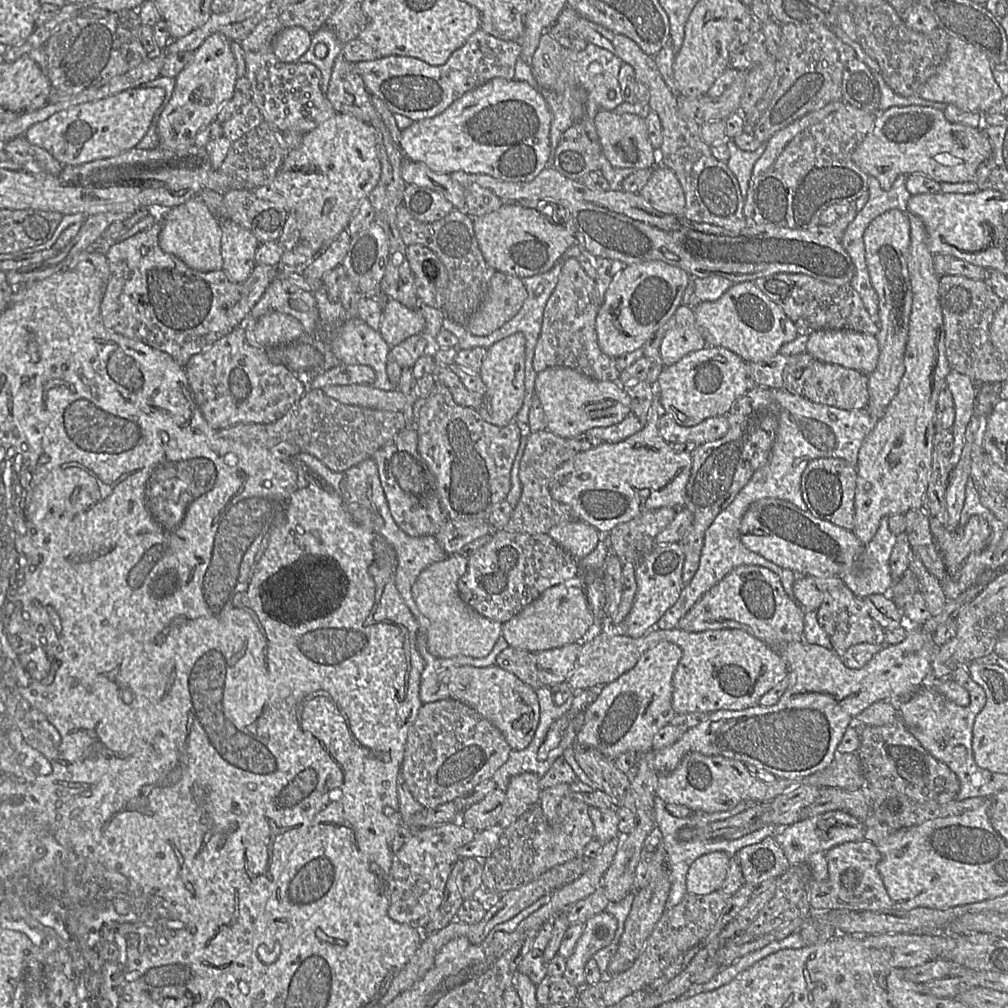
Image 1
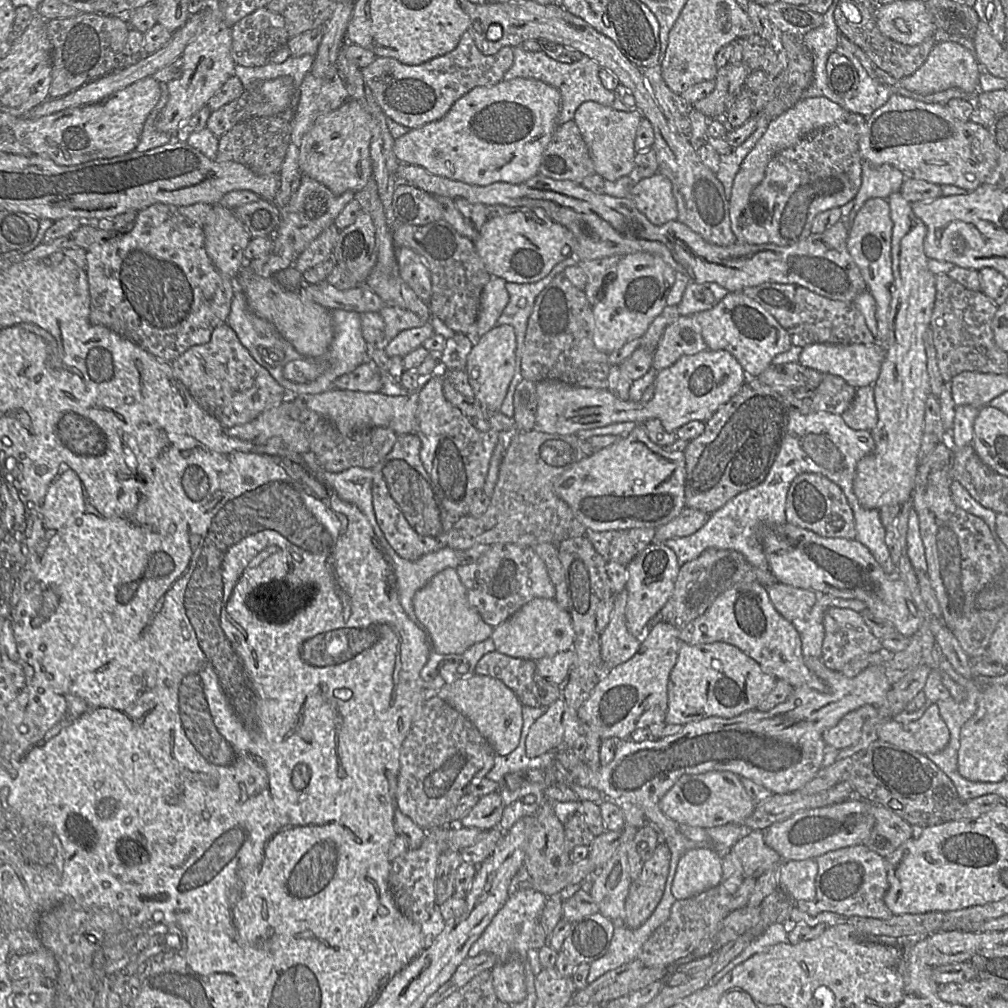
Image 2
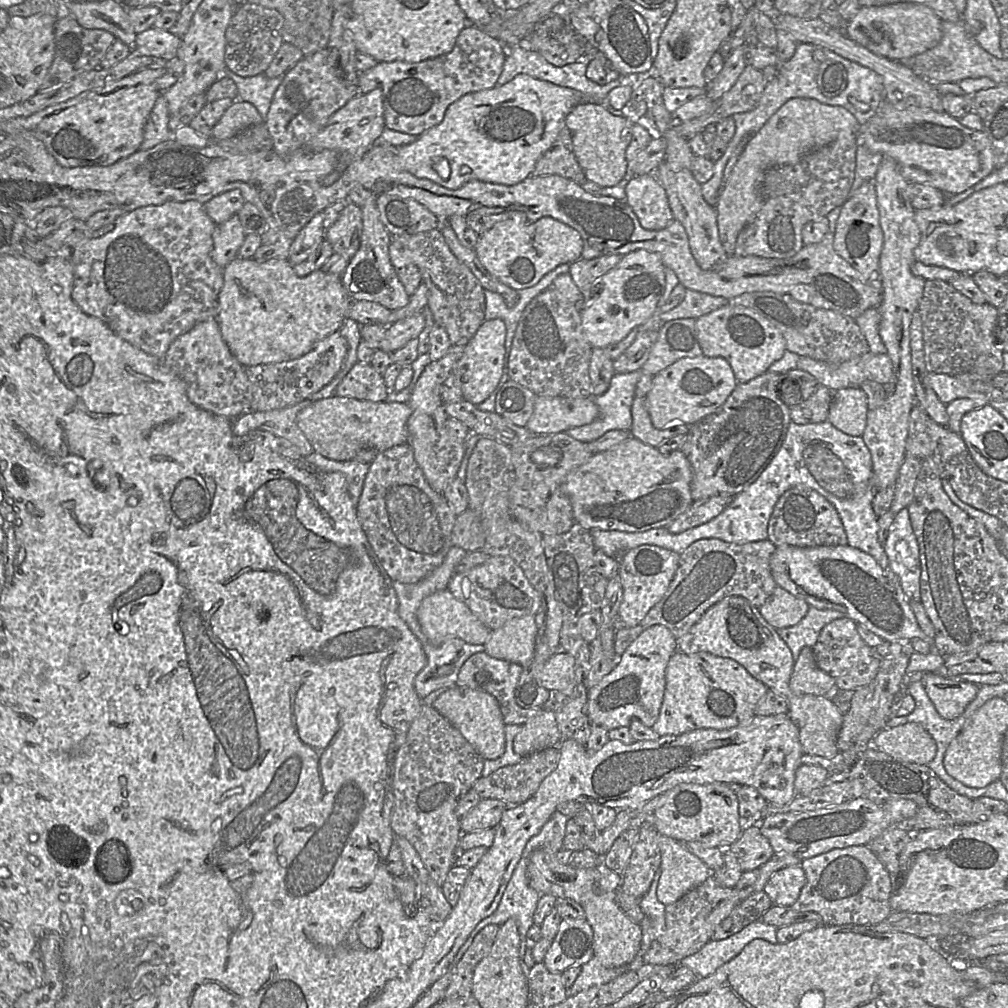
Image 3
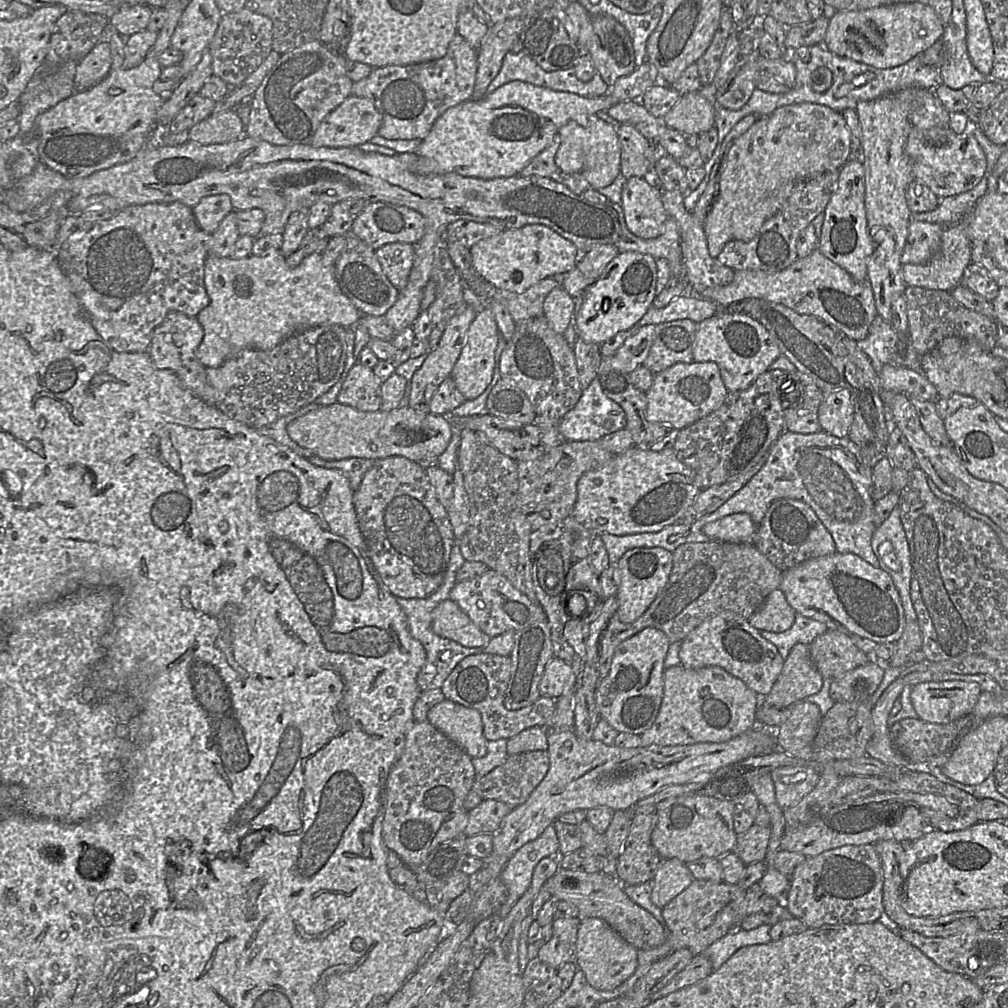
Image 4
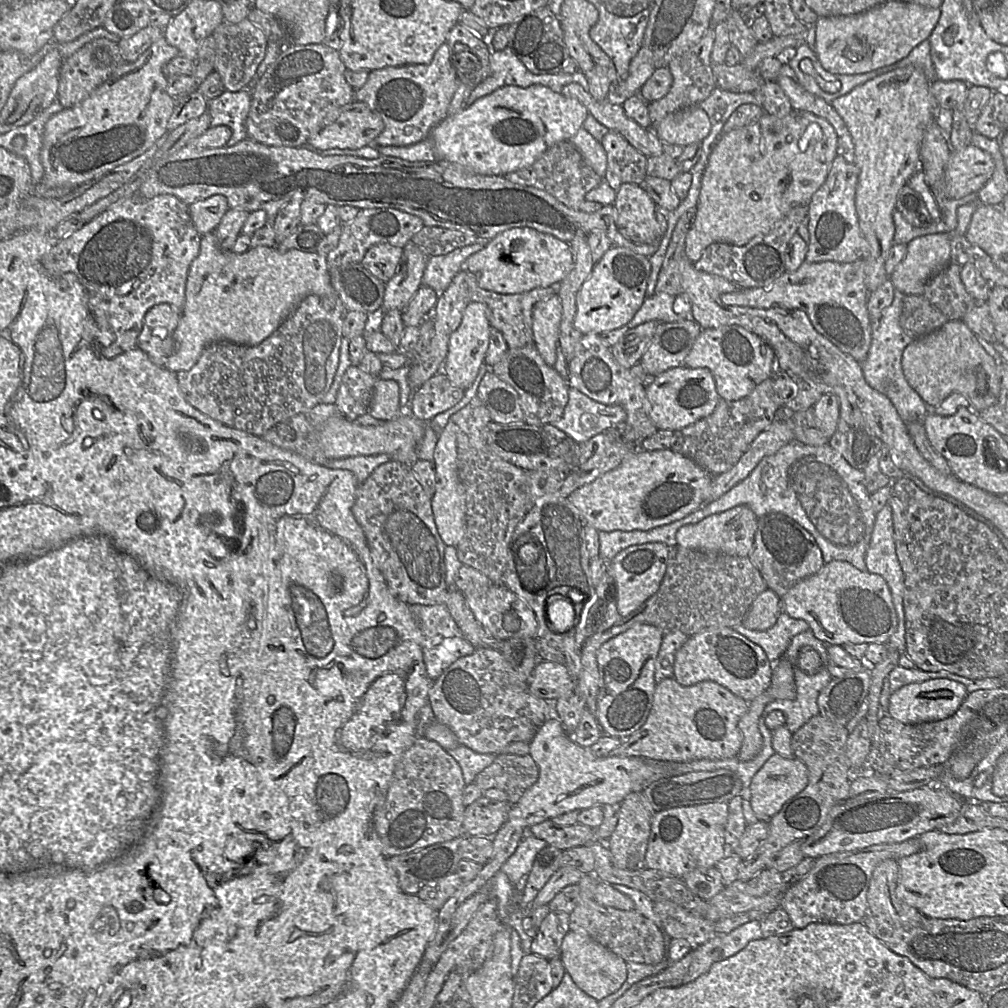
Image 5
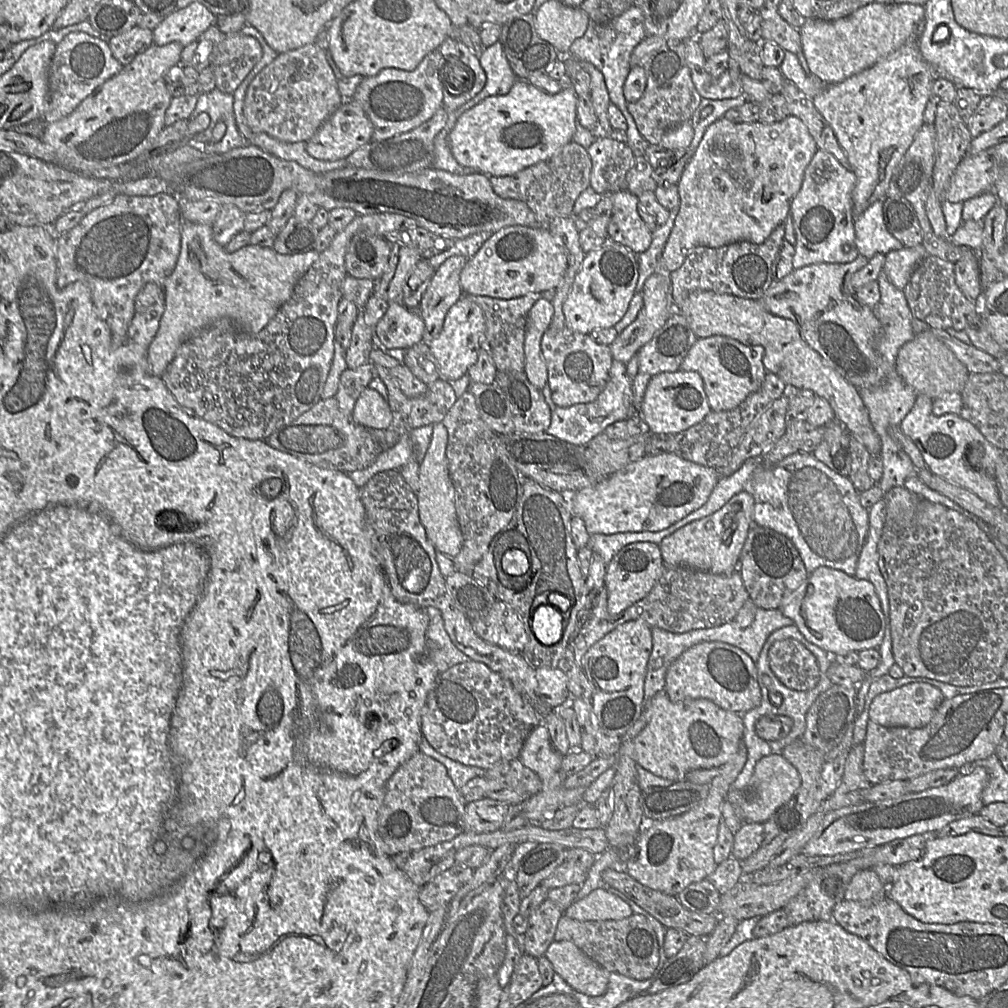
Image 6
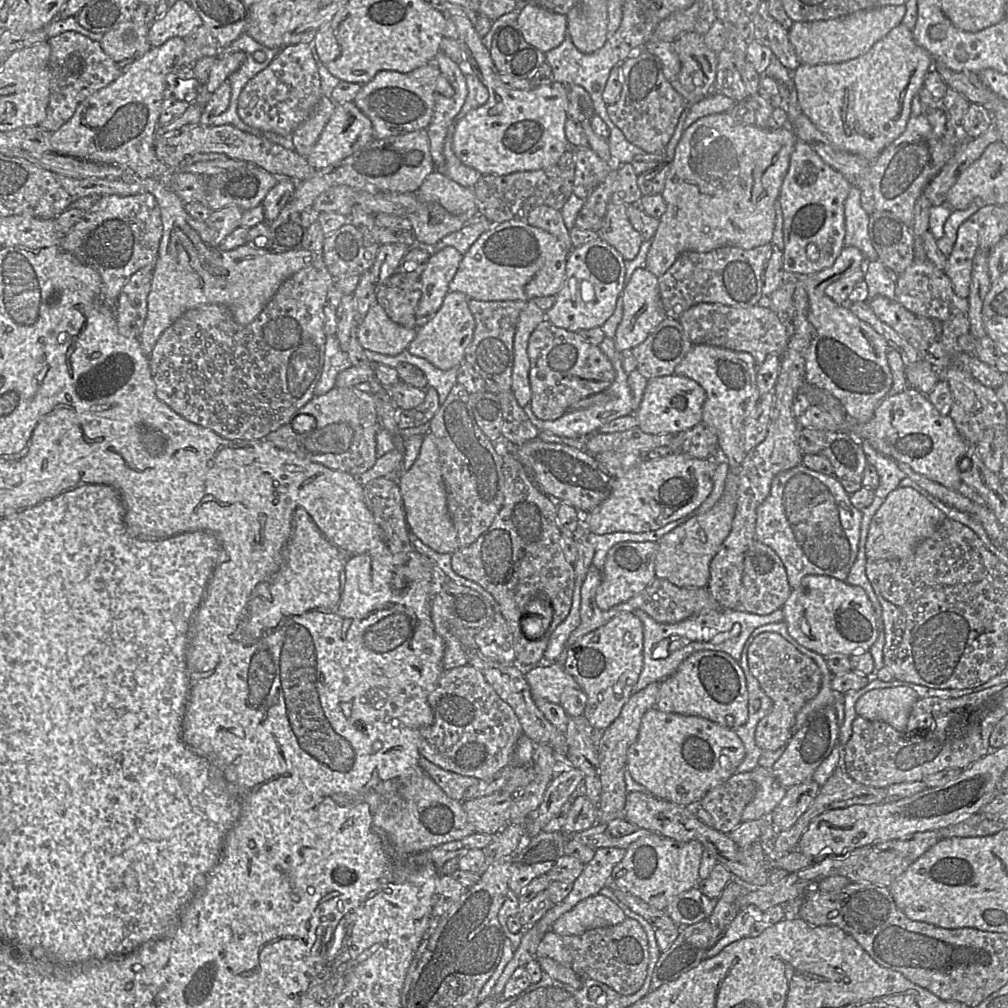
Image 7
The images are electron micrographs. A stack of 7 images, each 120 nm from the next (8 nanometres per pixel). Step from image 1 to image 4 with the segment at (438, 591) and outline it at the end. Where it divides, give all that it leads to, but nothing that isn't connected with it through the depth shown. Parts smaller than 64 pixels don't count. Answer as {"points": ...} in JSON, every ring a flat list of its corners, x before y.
{"points":[[451,599,442,601,432,611,431,627,438,636,468,648,485,648,491,640]]}

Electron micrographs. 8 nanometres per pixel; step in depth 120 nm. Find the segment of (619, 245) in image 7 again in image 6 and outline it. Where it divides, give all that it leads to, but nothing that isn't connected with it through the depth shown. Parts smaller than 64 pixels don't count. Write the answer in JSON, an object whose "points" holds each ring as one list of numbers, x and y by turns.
{"points":[[627,190,612,194,612,214,607,227,607,239,618,243,634,254,645,252,652,240,638,213,639,198]]}

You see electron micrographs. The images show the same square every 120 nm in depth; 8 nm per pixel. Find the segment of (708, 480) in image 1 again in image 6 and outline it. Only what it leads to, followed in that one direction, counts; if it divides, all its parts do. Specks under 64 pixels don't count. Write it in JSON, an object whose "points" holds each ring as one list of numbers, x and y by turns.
{"points":[[767,372,761,387,751,393,740,405,727,411,710,411,702,421,677,434,667,436,667,452,688,461,719,469,723,467,738,446,751,423,784,393,786,383,776,374]]}

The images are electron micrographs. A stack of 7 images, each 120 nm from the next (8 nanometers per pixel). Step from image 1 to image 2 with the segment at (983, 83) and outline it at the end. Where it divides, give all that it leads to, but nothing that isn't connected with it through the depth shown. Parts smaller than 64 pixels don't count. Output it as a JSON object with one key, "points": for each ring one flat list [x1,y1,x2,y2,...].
{"points":[[947,41,935,45,923,65,911,76,898,80,905,89,921,95,960,88,969,94,979,92,979,79,982,68,976,55,959,43]]}

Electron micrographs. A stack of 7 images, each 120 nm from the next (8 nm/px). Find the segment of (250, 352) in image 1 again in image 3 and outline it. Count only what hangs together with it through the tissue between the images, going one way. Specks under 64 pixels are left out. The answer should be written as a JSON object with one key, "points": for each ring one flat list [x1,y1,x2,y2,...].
{"points":[[215,319,200,322,176,338,161,362,183,381,189,399,200,409,231,421,250,414,251,385,246,367,231,354]]}

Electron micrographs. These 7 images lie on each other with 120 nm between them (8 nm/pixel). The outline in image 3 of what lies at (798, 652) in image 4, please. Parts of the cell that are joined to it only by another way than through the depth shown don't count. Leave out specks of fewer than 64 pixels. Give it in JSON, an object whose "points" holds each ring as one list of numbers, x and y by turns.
{"points":[[803,647,794,662,789,688,795,695,823,696,835,686,835,678,822,671,815,663,810,647]]}

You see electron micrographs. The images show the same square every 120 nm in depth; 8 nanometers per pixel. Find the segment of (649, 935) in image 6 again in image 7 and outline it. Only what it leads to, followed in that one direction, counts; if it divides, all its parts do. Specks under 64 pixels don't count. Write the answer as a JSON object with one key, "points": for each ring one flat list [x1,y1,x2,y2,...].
{"points":[[626,918,620,924,588,930,580,935,561,936,547,932,536,951,536,959,548,957,557,963,571,968,582,980,601,982,621,995,632,995,643,985,649,964,649,944,647,935,639,922]]}

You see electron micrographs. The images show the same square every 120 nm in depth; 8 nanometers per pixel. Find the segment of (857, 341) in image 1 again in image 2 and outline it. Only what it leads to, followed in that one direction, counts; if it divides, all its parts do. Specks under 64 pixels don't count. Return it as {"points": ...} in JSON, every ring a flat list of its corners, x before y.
{"points":[[875,340,874,343,840,345,815,343,803,348,799,363,814,369,822,374,833,374,843,378,849,385,861,388,873,385,881,372,882,364,886,357,886,348]]}

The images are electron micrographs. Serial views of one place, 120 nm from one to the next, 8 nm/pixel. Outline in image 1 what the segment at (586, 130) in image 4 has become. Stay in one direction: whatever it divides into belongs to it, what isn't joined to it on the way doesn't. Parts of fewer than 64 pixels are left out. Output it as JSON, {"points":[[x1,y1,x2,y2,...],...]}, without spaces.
{"points":[[600,110,593,118,602,154,615,168,647,169,661,165,658,150,648,140,645,119,639,115]]}

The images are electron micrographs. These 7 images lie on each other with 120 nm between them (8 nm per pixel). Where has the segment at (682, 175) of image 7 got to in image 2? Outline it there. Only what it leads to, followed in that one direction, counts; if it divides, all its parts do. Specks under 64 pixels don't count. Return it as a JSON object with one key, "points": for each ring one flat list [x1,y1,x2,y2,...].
{"points":[[809,97,801,99,793,107,769,122,763,136,741,163,733,181,729,196,729,216,737,242,743,242,743,222,745,222,745,211,748,208,750,196,753,189,763,179,767,165,772,158,780,151,797,144,809,133,837,122,846,113,844,108,826,97]]}

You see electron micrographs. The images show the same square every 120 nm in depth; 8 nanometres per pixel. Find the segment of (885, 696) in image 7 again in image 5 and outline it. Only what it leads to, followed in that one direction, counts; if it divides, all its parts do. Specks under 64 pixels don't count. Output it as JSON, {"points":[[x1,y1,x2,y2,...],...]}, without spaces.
{"points":[[940,679,913,683,900,688,890,696,887,715,905,724,940,721,953,715,967,695,967,688,952,680]]}

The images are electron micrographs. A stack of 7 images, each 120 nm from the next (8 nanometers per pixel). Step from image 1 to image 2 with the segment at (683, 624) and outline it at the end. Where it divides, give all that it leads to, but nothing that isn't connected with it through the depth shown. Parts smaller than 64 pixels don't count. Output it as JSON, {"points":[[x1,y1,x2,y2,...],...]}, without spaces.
{"points":[[758,582,735,584,725,590,712,602,702,615,679,630,679,640,690,645,714,642,731,644,755,660,763,672,774,676,777,680,786,681,793,688,808,686,819,692,829,692,828,685,809,671,803,664,801,640,794,625,775,610,769,599,768,590]]}

